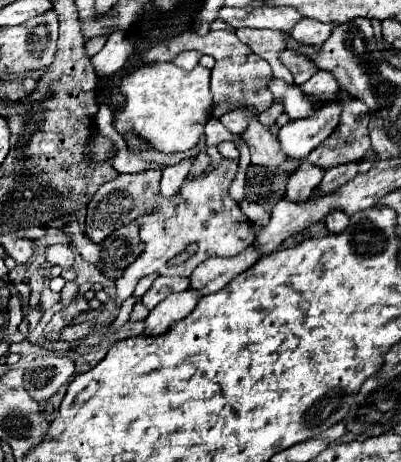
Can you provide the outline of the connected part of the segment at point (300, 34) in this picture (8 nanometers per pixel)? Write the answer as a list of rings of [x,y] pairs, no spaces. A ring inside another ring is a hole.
[[[301,19],[293,31],[291,37],[295,41],[299,41],[301,45],[311,45],[311,47],[318,47],[329,39],[331,31],[337,27],[337,23],[321,23],[321,21],[313,21],[313,19]]]

